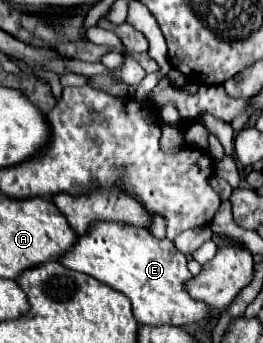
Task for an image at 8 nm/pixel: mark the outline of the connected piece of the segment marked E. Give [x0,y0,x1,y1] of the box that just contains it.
[58,220,208,326]

